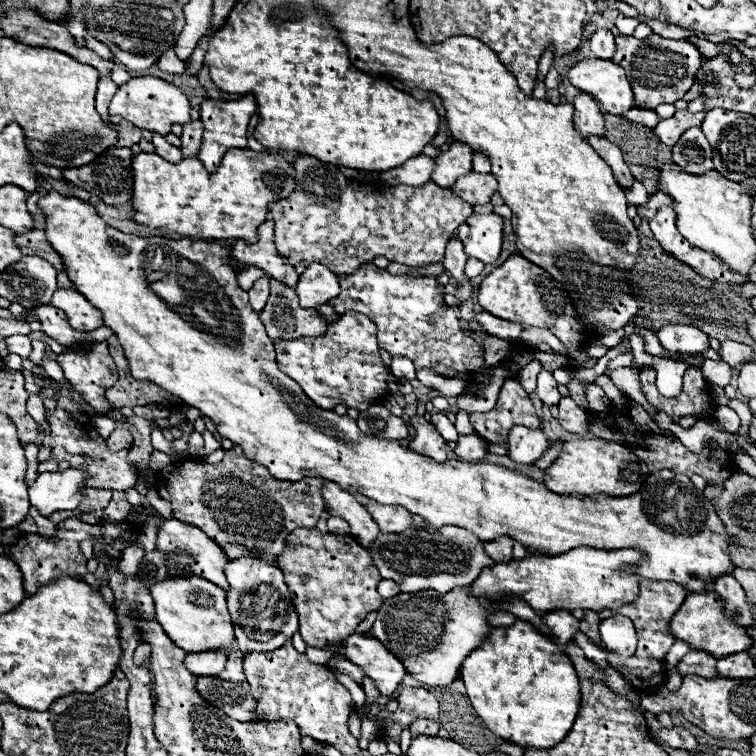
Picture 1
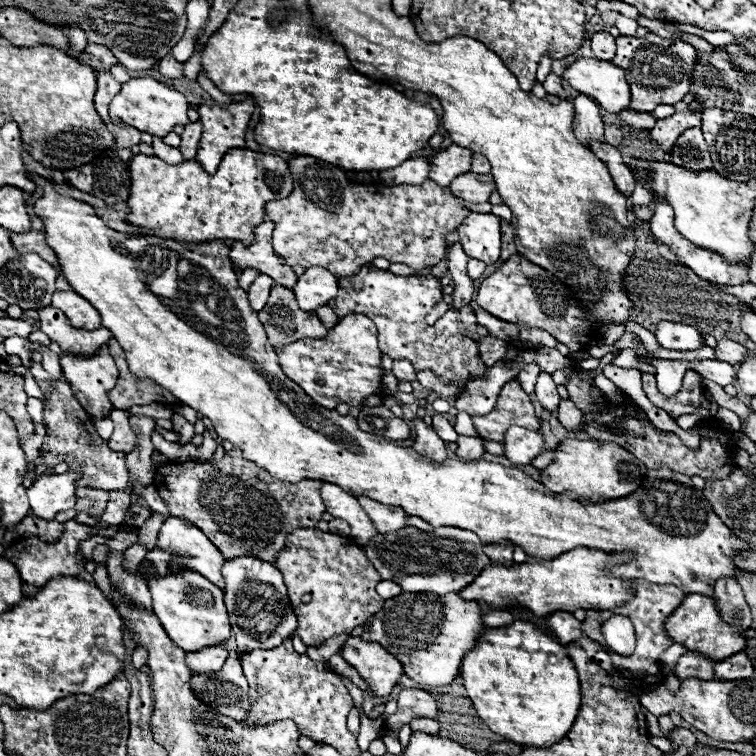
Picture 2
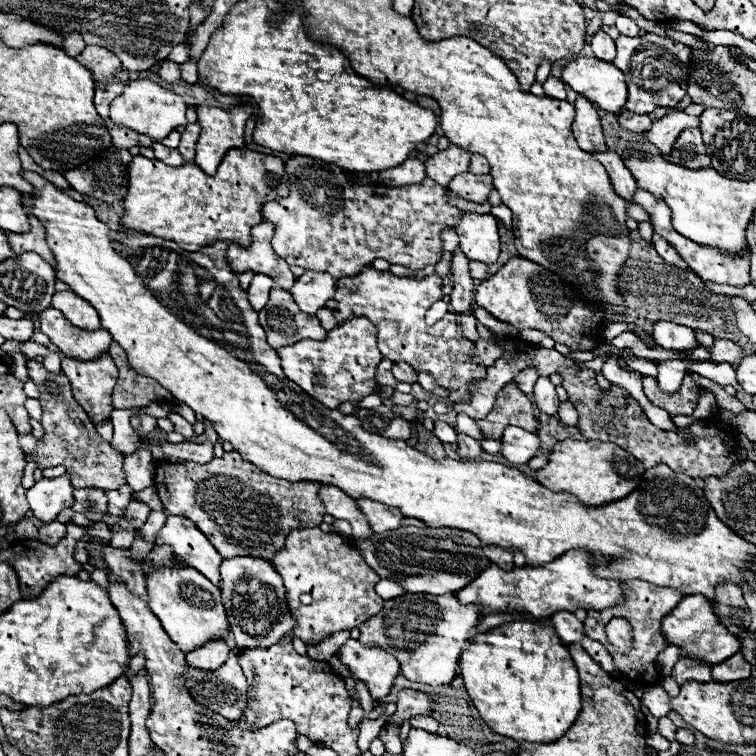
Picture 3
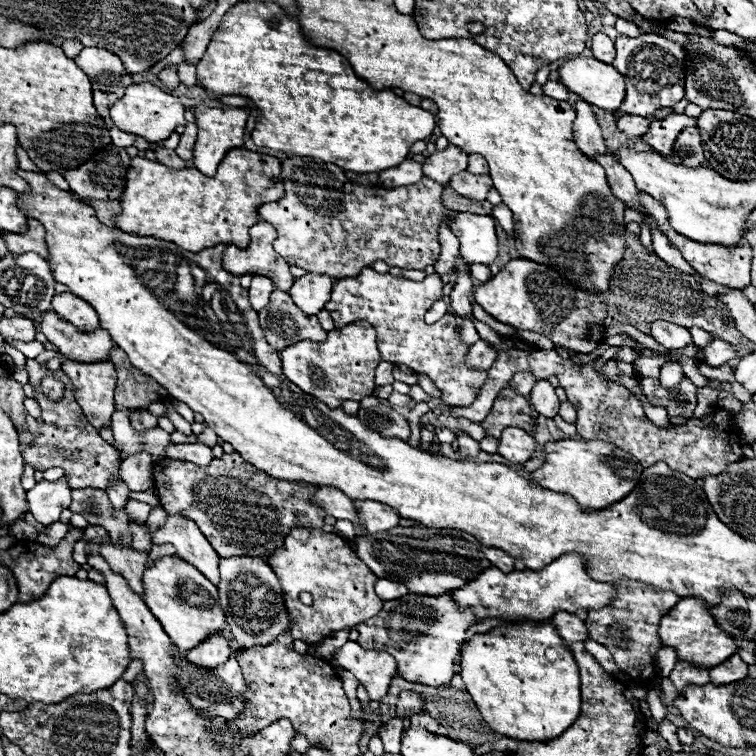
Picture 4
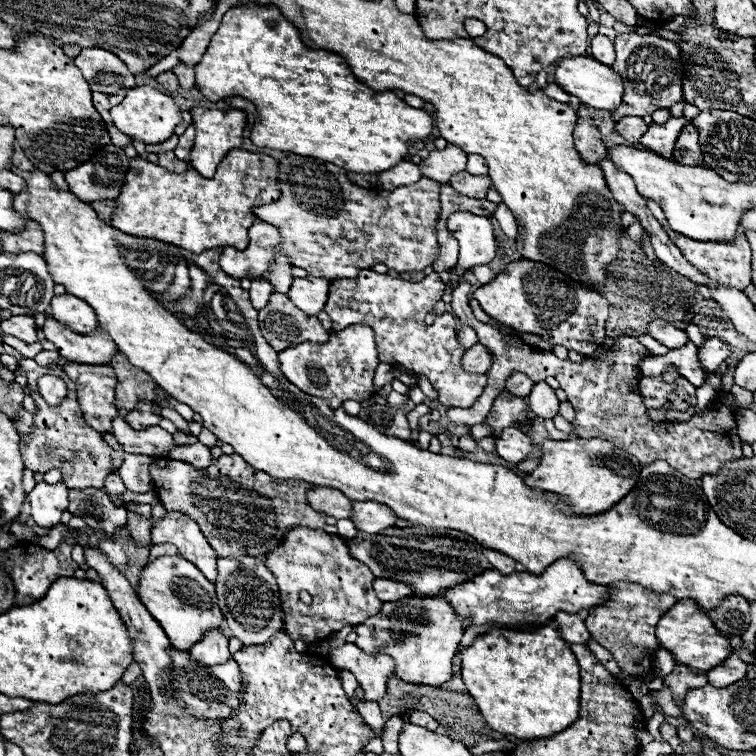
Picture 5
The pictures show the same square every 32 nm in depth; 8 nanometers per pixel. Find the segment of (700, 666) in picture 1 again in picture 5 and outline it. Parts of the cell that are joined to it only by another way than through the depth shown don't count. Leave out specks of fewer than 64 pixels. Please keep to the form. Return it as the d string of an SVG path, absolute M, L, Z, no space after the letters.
M676 666L672 670L672 674L668 674L664 678L664 684L668 684L672 688L672 700L676 706L680 706L684 702L686 690L706 686L708 680L706 680L706 674L694 674L686 666Z

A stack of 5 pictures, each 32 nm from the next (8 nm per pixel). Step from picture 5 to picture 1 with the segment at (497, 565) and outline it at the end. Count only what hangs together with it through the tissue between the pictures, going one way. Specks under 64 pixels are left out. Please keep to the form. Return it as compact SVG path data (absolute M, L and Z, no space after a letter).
M500 538L496 542L486 542L484 544L486 554L490 554L490 558L494 562L510 562L512 560L512 540L510 538Z

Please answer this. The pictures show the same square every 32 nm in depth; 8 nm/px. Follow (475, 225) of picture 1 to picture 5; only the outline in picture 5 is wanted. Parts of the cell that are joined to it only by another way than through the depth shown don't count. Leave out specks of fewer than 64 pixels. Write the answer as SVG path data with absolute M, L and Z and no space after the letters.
M454 212L450 214L446 226L450 236L460 244L460 256L454 268L458 278L466 270L488 264L496 256L496 240L492 234L492 222L488 218L470 212Z

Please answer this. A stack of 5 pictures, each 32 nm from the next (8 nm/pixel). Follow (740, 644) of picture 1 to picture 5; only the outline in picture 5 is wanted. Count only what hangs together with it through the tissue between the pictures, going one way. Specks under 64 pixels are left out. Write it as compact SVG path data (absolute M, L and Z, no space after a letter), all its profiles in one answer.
M676 602L658 620L656 638L658 638L660 648L668 650L674 656L676 664L684 664L696 674L708 672L710 668L724 662L726 656L730 656L730 640L724 638L724 634L714 628L710 618L706 618L706 612L698 610L694 602Z

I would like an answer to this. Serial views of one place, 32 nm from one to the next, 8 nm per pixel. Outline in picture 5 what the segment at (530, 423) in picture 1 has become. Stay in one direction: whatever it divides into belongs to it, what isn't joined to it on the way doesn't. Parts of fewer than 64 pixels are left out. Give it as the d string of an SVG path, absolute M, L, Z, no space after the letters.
M502 392L496 400L494 406L486 418L486 424L494 428L494 436L502 432L504 428L518 426L518 428L528 428L528 406L526 400L520 396L514 396L510 392Z

